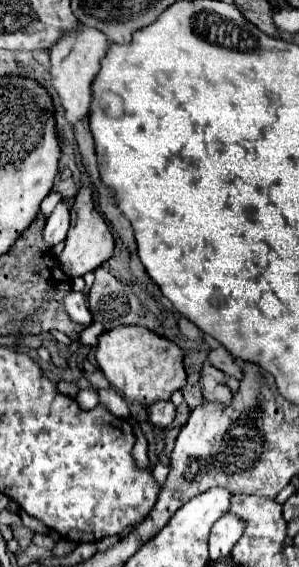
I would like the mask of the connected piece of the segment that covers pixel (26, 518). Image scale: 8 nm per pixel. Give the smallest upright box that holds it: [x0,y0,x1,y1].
[17,509,49,534]

